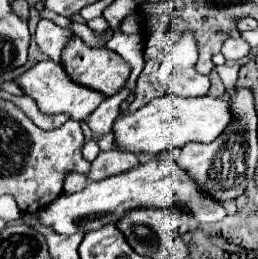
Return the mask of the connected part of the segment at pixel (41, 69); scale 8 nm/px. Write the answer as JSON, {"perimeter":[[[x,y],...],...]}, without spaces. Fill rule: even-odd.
{"perimeter":[[[44,60],[24,72],[22,76],[16,78],[20,88],[24,90],[26,96],[34,98],[42,114],[68,114],[74,120],[84,120],[106,96],[102,92],[96,92],[92,88],[84,88],[82,84],[74,84],[68,76],[62,64],[56,64],[52,60]]]}

